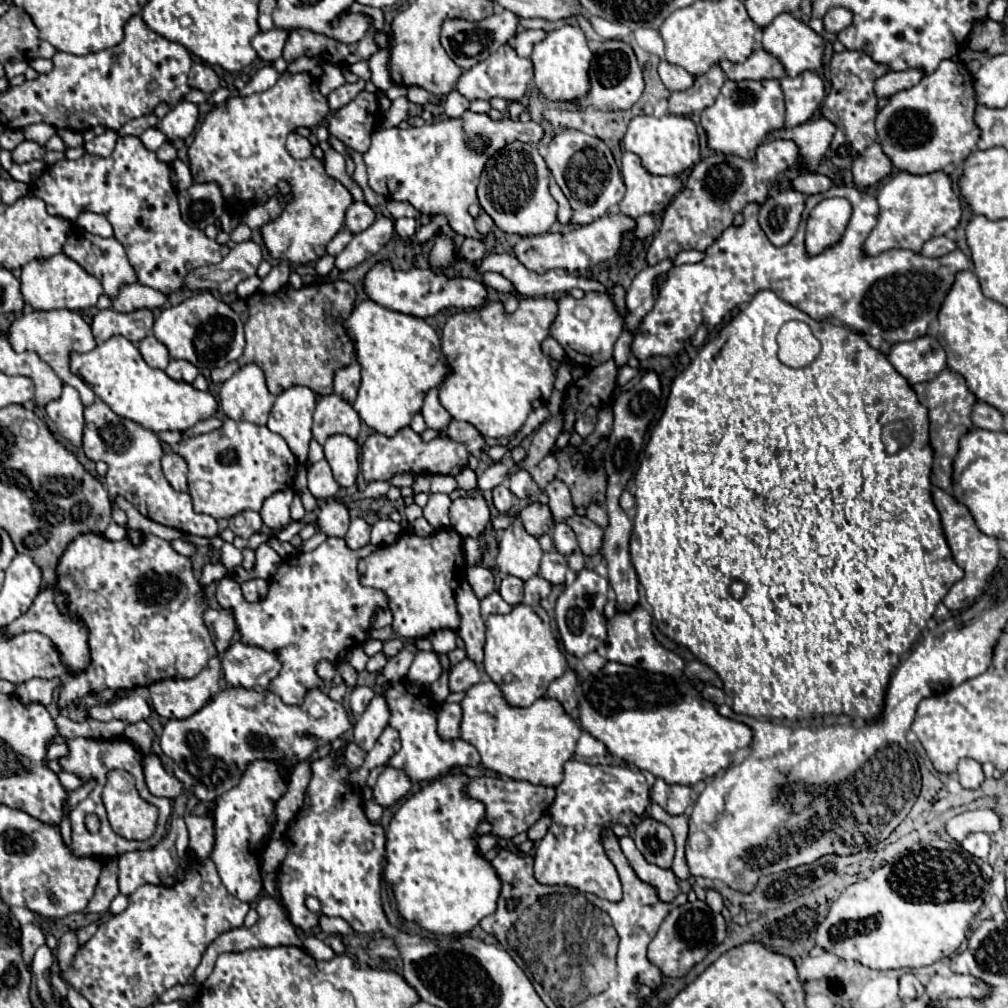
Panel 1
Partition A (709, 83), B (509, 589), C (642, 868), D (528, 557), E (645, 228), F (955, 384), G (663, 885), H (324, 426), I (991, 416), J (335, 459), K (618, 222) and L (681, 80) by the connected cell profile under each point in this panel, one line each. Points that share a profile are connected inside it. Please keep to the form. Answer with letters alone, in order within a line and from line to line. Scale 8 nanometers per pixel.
A
B
C G
D
E
F
H
I
J
K
L

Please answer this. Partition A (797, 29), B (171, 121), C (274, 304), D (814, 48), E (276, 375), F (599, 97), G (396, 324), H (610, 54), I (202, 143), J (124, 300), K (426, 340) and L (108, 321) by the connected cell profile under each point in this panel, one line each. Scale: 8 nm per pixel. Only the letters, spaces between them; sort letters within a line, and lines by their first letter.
A D
B
C E
F H
G K
I
J
L

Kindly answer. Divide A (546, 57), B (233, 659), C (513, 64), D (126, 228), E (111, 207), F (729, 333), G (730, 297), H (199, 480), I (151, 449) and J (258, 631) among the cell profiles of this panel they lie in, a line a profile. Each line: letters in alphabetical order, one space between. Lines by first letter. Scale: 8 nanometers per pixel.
A
B
C
D E
F
G
H
I
J

